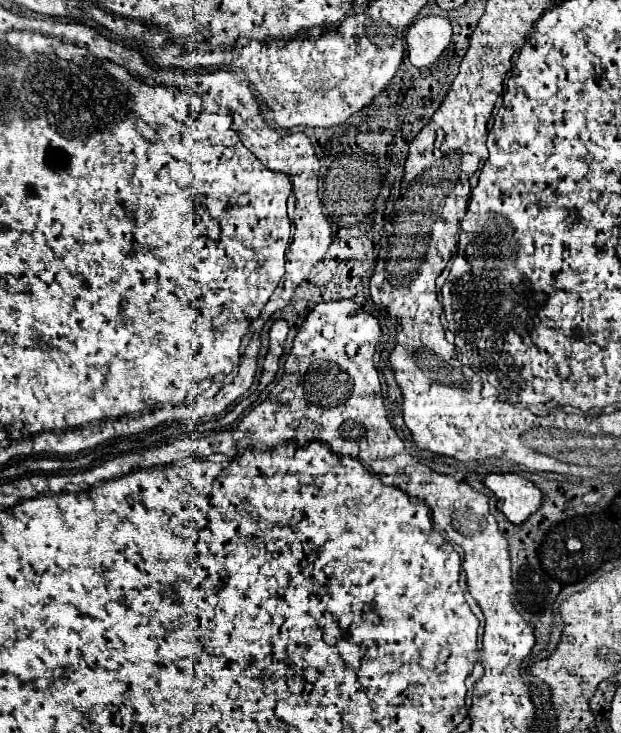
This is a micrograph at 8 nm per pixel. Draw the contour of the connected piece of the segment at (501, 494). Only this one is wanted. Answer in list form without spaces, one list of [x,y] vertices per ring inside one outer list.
[[[515,473],[487,475],[485,485],[497,495],[499,511],[513,525],[527,521],[543,503],[543,493],[529,479]]]

